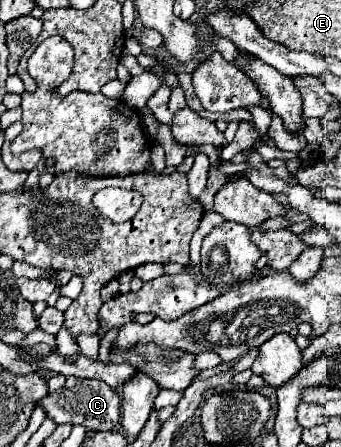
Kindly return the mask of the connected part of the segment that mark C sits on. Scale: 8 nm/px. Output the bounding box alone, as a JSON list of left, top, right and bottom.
[35,377,121,431]

